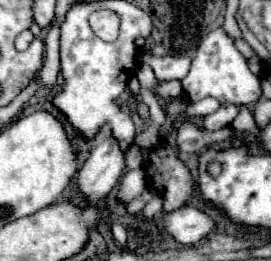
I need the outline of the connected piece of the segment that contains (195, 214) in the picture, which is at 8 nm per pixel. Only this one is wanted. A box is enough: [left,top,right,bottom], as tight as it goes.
[141,196,215,244]

